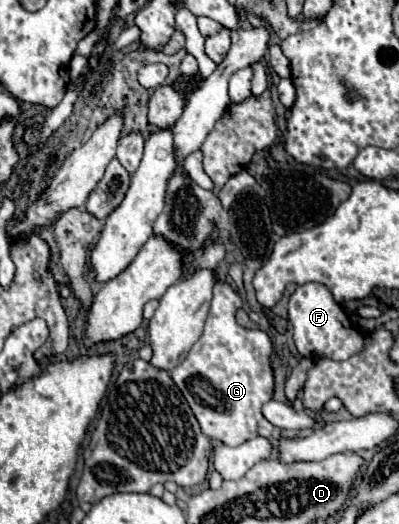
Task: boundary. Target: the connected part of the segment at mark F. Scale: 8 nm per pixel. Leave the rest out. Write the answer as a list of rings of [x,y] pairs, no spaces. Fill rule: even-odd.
[[[308,282],[298,286],[288,302],[288,320],[294,328],[294,342],[302,356],[342,361],[362,350],[362,334],[354,328],[344,308],[334,302],[324,284]]]

